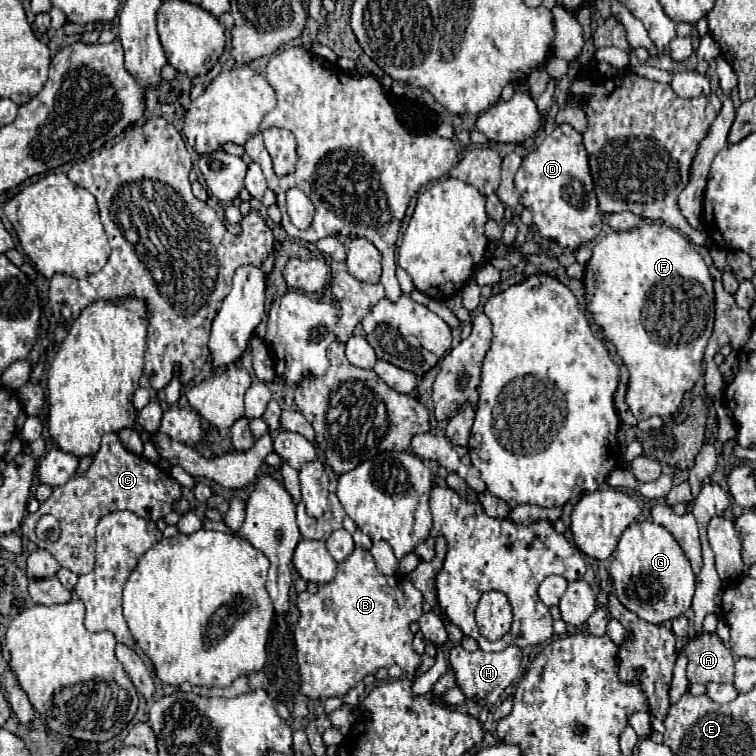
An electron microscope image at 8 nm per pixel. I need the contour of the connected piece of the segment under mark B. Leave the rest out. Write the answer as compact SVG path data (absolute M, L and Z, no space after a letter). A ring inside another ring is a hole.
M356 548L350 558L338 564L338 574L332 582L318 588L316 594L304 590L298 594L296 606L300 620L294 626L296 662L300 668L300 692L310 700L324 700L330 696L344 696L364 676L374 674L382 666L398 664L406 674L414 674L420 666L420 656L412 650L410 624L416 622L422 612L424 596L406 576L384 576L376 570L374 558L368 550Z

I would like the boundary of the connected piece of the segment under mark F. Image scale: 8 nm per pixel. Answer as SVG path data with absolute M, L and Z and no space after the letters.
M654 222L654 224L644 224L644 226L636 226L632 230L626 232L612 232L608 236L604 236L592 250L592 258L586 264L586 272L584 272L584 286L586 286L586 300L588 300L588 310L594 316L594 322L602 328L604 336L616 346L620 358L624 360L624 366L630 372L630 384L628 384L628 392L626 392L626 404L630 406L632 414L642 420L642 418L650 418L650 416L660 416L664 420L668 420L680 406L684 392L688 392L696 380L702 376L702 356L704 356L704 348L708 344L708 338L712 334L712 326L714 326L714 280L708 272L708 266L704 264L702 256L696 252L696 248L690 244L688 236L684 236L680 230L674 230L662 222Z

